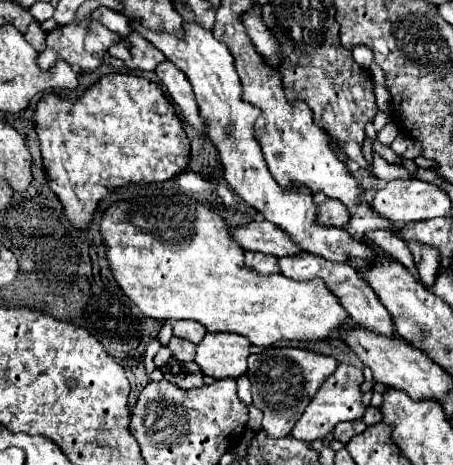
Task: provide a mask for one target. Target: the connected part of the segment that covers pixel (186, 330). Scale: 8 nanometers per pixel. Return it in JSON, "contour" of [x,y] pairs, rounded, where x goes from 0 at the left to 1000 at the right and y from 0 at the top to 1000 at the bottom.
{"contour":[[[386,690],[382,695],[382,720],[417,729],[430,742],[444,738],[453,716],[457,716],[457,708],[444,695],[435,695],[435,690]]]}

